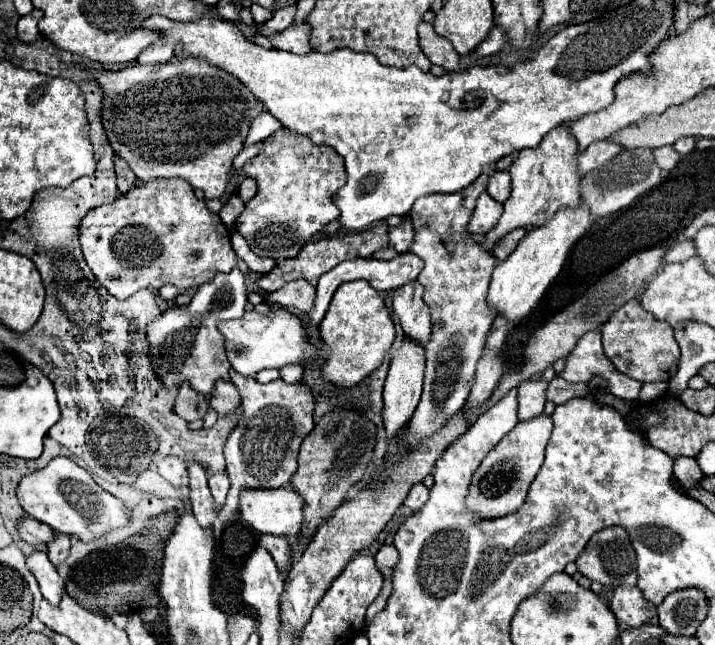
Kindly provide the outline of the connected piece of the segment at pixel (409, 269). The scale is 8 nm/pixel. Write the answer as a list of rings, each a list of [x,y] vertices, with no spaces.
[[[408,252],[408,254],[398,254],[398,256],[392,258],[392,260],[372,260],[372,258],[344,260],[342,264],[334,266],[330,272],[326,272],[326,274],[318,280],[318,286],[316,286],[318,296],[316,296],[314,308],[308,312],[312,326],[318,326],[318,324],[320,324],[320,320],[324,318],[324,314],[326,314],[326,310],[328,310],[328,302],[332,300],[336,288],[338,288],[342,282],[350,282],[350,280],[366,280],[374,290],[378,290],[378,292],[390,292],[390,290],[396,290],[396,288],[408,284],[410,280],[416,280],[416,276],[422,272],[422,268],[424,268],[422,258],[414,256],[412,252]]]

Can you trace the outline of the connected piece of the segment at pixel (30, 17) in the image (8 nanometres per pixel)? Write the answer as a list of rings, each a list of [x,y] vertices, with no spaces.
[[[34,8],[30,14],[26,14],[26,16],[22,16],[22,18],[18,20],[18,26],[16,26],[18,38],[20,38],[24,44],[34,44],[36,40],[44,38],[44,36],[40,34],[40,30],[38,30],[38,20],[40,20],[40,10],[36,10],[36,8]]]

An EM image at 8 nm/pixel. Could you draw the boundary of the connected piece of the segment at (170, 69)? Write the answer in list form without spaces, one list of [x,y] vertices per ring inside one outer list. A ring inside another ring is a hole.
[[[190,58],[154,66],[134,64],[118,72],[94,76],[106,92],[102,118],[108,140],[114,152],[128,162],[138,180],[146,182],[152,178],[184,178],[194,188],[200,188],[206,198],[220,198],[224,194],[232,160],[242,150],[250,122],[260,112],[264,112],[264,106],[244,84],[240,84],[234,76],[222,72],[220,68]],[[154,94],[162,94],[164,102],[154,102]]]

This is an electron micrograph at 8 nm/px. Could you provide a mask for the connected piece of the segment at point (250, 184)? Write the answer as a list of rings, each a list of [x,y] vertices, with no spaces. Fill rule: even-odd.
[[[246,178],[246,180],[240,184],[240,188],[238,188],[238,196],[242,198],[242,202],[248,202],[254,194],[256,194],[256,182],[250,180],[250,178]]]

